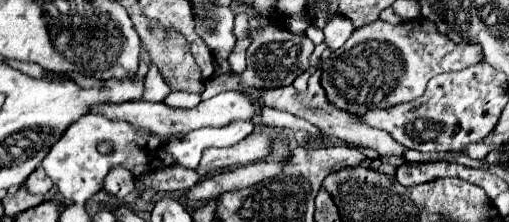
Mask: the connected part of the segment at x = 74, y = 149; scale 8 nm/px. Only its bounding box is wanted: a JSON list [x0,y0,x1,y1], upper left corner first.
[41,114,253,204]

